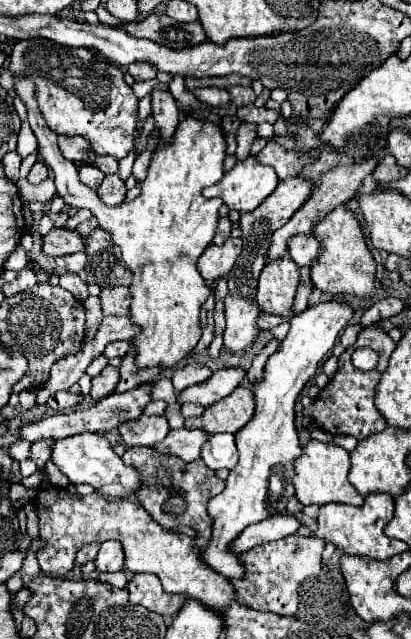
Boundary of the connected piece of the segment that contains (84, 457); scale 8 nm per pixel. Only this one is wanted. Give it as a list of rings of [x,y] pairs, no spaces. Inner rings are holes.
[[[79,433],[73,437],[65,437],[53,443],[51,447],[51,461],[61,469],[67,479],[77,485],[77,483],[87,483],[93,485],[101,495],[109,497],[127,497],[133,495],[139,487],[139,475],[133,467],[123,465],[121,457],[117,457],[109,445],[109,441],[97,433]]]

